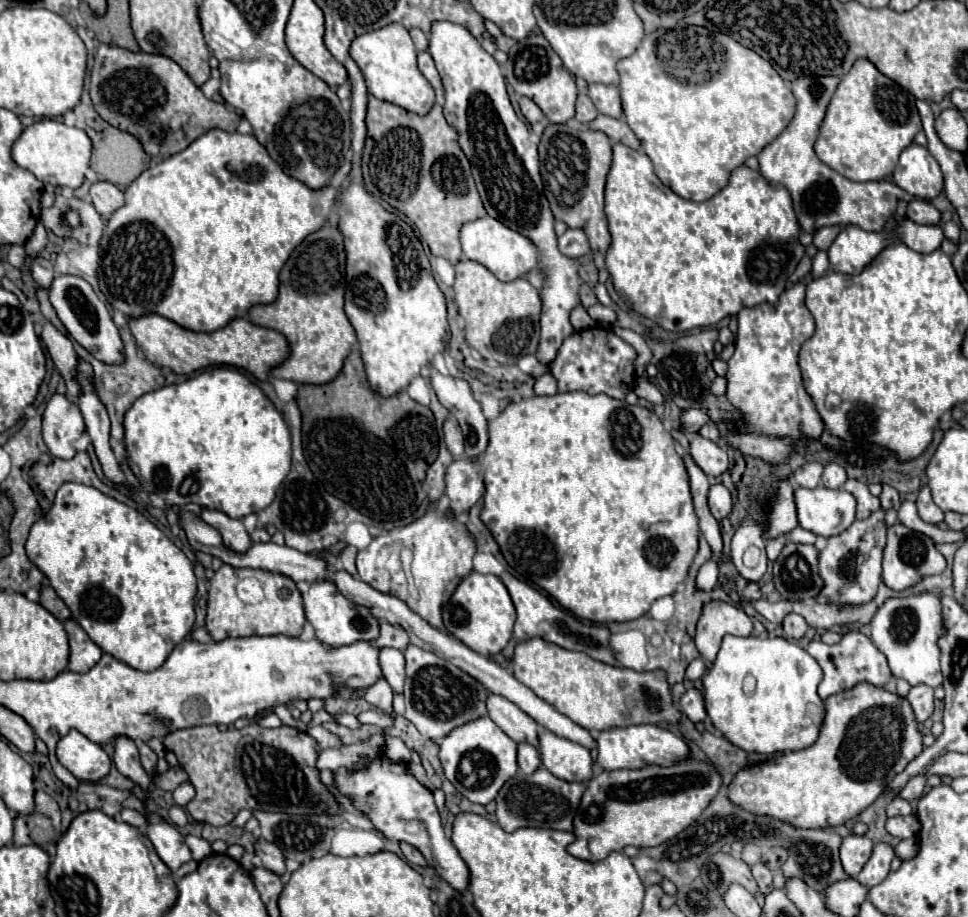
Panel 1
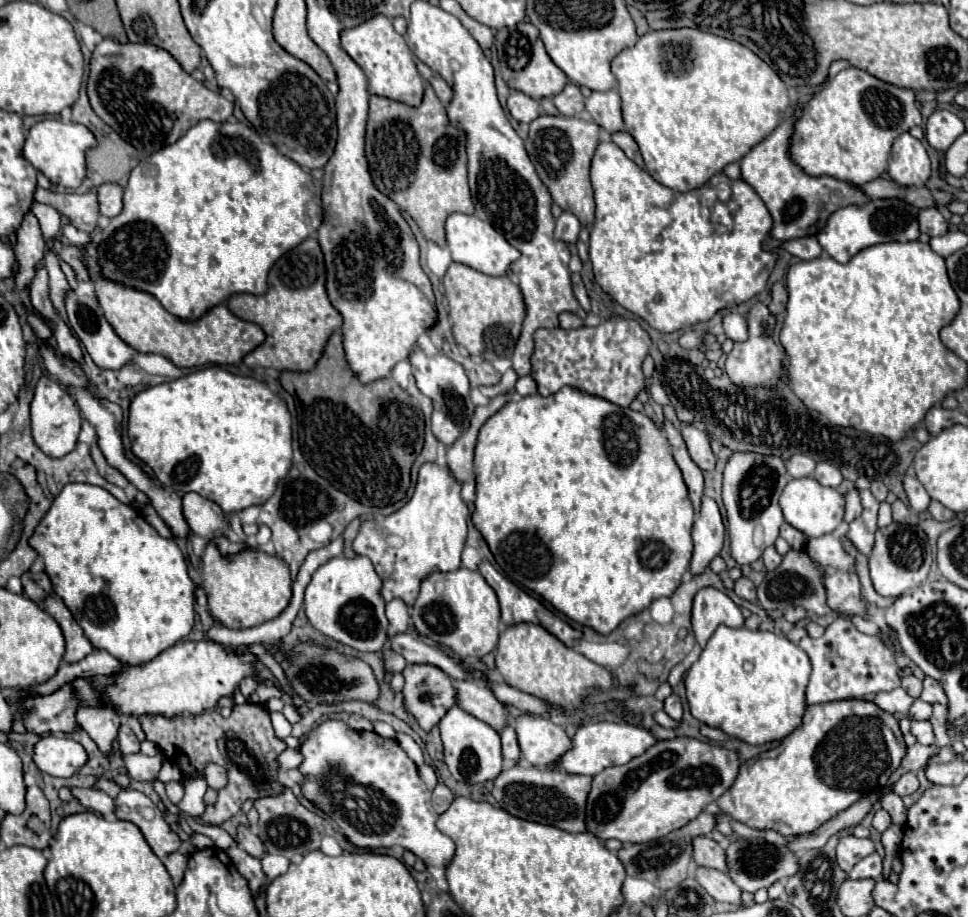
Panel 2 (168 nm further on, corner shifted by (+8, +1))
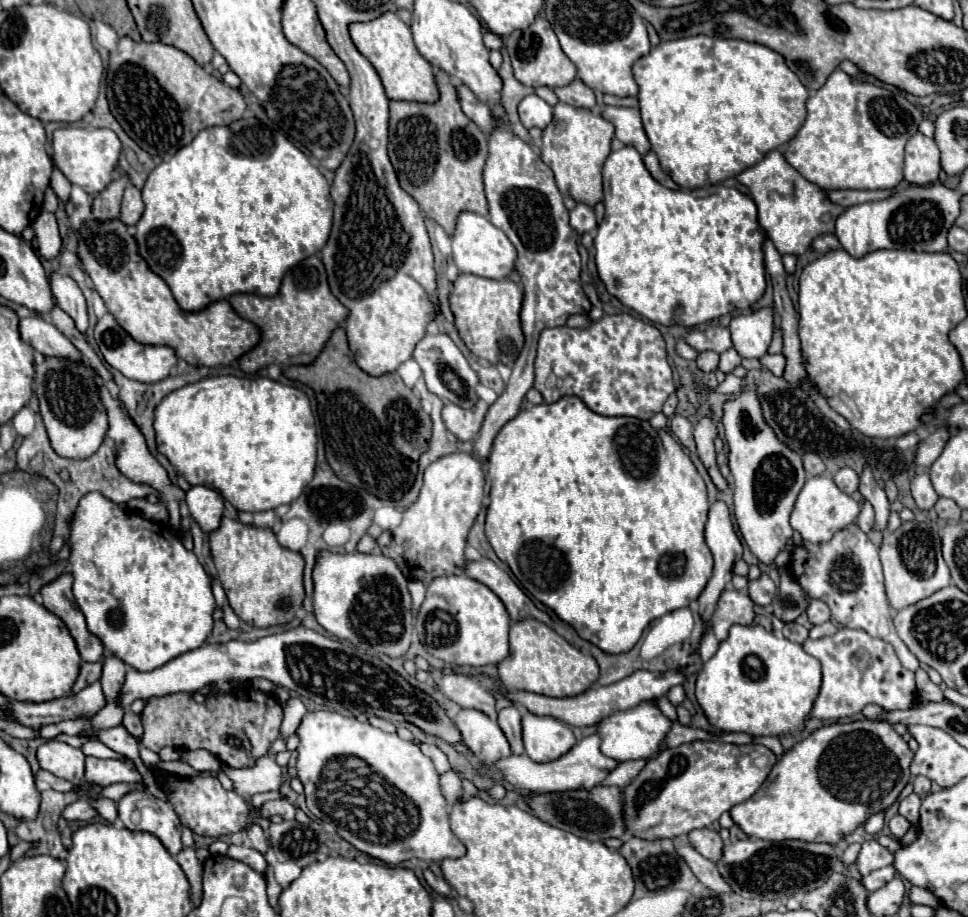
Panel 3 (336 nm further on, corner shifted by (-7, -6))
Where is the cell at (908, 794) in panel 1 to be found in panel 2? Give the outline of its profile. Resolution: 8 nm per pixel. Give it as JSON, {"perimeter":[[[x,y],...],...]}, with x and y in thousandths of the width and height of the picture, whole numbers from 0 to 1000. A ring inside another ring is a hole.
{"perimeter":[[[935,843],[927,854],[925,854],[925,858],[923,858],[923,863],[927,865],[927,867],[941,867],[941,865],[945,865],[949,860],[949,852],[947,852],[947,847],[945,847],[945,843]]]}

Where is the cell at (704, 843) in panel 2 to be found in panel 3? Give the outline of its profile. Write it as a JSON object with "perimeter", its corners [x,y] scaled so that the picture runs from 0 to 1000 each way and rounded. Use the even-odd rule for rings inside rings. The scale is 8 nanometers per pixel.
{"perimeter":[[[723,903],[723,905],[715,905],[711,909],[715,923],[719,925],[719,929],[723,929],[727,936],[740,940],[744,938],[744,929],[748,929],[748,920],[746,914],[740,905],[731,905],[731,903]]]}

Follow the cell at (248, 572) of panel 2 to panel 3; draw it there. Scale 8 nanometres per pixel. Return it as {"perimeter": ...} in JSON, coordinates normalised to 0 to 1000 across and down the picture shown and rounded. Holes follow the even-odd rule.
{"perimeter":[[[229,565],[227,576],[217,580],[217,602],[236,659],[250,678],[277,685],[298,680],[304,674],[314,656],[314,609],[308,602],[291,598],[281,578]]]}

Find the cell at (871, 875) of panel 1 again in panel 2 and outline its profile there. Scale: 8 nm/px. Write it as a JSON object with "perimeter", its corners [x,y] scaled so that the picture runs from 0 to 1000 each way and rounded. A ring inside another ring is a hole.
{"perimeter":[[[902,930],[894,937],[889,937],[877,952],[877,959],[908,959],[910,956],[910,941],[912,937]]]}

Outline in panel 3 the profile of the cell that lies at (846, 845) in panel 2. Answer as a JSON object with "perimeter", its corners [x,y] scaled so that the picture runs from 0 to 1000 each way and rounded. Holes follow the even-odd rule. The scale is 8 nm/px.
{"perimeter":[[[895,916],[890,920],[888,931],[886,931],[884,947],[886,947],[886,951],[890,955],[895,955],[897,951],[907,949],[907,947],[913,947],[913,944],[917,944],[921,940],[924,940],[924,931],[917,925],[909,923],[905,916]]]}

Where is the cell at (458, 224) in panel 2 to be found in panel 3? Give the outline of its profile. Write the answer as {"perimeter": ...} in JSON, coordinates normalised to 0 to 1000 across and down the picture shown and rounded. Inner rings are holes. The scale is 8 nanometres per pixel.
{"perimeter":[[[477,231],[473,236],[471,253],[467,257],[467,279],[475,297],[486,297],[500,303],[519,305],[531,294],[533,286],[533,270],[525,262],[525,257],[506,244],[504,238],[490,233],[490,231]]]}

